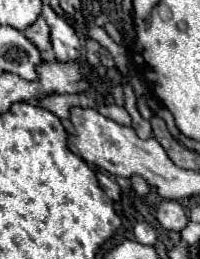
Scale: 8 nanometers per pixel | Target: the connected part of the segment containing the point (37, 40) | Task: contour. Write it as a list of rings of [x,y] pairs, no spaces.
[[[39,17],[31,27],[27,27],[25,37],[29,37],[29,41],[33,41],[37,45],[37,49],[41,49],[41,57],[45,61],[53,59],[53,51],[51,51],[51,39],[49,39],[49,27],[43,21],[43,17]]]

